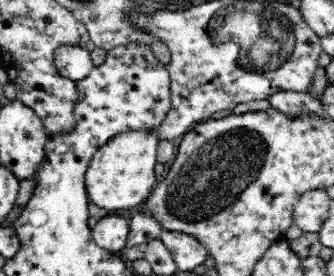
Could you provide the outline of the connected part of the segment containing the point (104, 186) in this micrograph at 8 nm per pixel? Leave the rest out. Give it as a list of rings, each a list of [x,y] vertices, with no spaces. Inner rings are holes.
[[[158,129],[132,131],[114,135],[101,145],[90,160],[85,173],[85,184],[89,201],[110,213],[142,205],[156,185],[156,147],[162,140]]]

